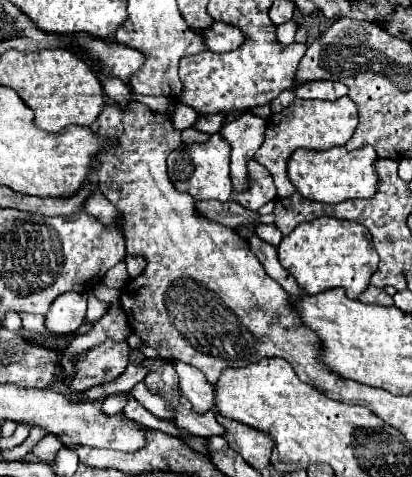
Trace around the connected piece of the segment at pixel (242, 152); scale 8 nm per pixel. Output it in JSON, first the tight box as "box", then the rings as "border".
{"box":[219,111,267,191],"border":[[[251,111],[225,123],[219,135],[231,145],[231,179],[237,191],[247,187],[247,161],[255,155],[265,139],[267,121],[255,117]]]}

